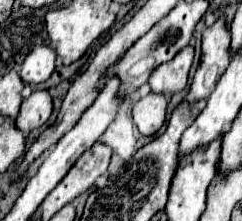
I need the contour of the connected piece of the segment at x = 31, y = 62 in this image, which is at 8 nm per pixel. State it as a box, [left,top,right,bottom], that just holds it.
[20,45,56,85]

